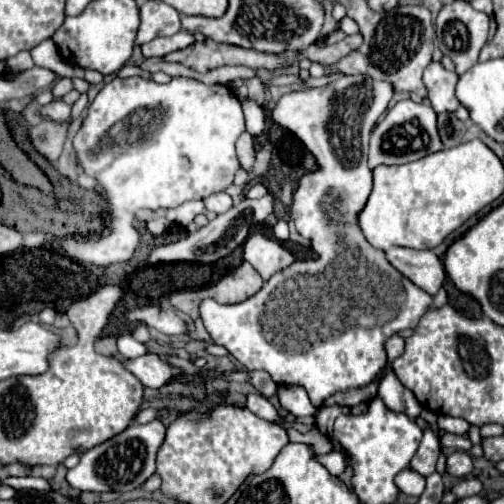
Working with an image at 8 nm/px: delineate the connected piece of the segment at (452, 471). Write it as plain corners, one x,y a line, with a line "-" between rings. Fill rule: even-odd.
457,451
447,457
447,473
453,477
467,477
473,471
471,455
465,451

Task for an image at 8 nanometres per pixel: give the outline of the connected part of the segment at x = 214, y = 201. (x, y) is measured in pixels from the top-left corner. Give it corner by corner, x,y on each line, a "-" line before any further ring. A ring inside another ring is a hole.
215,193
205,199
205,207
213,213
225,213
231,207
231,197
227,193

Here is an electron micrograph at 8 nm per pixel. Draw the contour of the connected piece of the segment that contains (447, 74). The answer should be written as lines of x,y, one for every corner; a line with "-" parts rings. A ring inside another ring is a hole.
439,61
429,63
429,67
423,73
423,83
427,87
427,97
433,111
453,113
459,107
459,101
455,97
457,79
459,75
453,71
447,71

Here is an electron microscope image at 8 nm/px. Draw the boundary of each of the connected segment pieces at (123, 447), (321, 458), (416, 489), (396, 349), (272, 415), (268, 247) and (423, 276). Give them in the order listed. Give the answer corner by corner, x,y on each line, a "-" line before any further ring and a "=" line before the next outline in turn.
151,421
147,425
131,423
123,433
113,439
85,451
81,461
67,471
67,483
79,491
117,491
127,493
141,487
155,473
155,457
165,439
165,427
161,421
=
331,451
329,455
317,455
316,458
331,475
341,475
345,471
345,459
339,451
=
409,469
401,471
395,483
405,495
411,495
411,497
419,497
425,491
425,477
419,475
417,471
409,471
=
393,335
393,337
387,341
385,349
387,349
387,357
389,357
389,363
391,363
393,359
397,359
399,355
403,355
403,347
405,347
405,339
403,339
401,335
=
251,393
251,395
247,395
245,397
245,407
249,409
249,411
253,411
257,417
261,417
261,419
265,419
265,421
279,421
279,415
277,415
277,409
263,397
263,395
259,395
259,393
=
253,233
245,243
245,261
255,267
255,271
261,275
263,281
271,279
271,275
283,271
291,263
297,261
297,257
281,247
281,243
273,237
267,237
265,233
=
391,247
385,251
385,255
387,255
387,261
403,277
413,281
417,287
421,287
429,295
435,295
441,289
445,281
445,269
433,251

